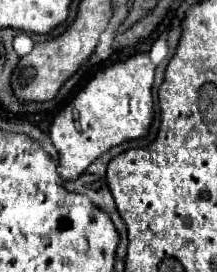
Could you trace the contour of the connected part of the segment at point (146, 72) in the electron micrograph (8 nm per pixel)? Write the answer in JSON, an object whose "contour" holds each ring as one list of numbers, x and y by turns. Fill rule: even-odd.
{"contour":[[133,54,127,60,113,62,99,70,53,118,51,140,59,154,61,178,75,180,111,146,147,134,153,120,153,76,155,64,149,60,149,54]]}

